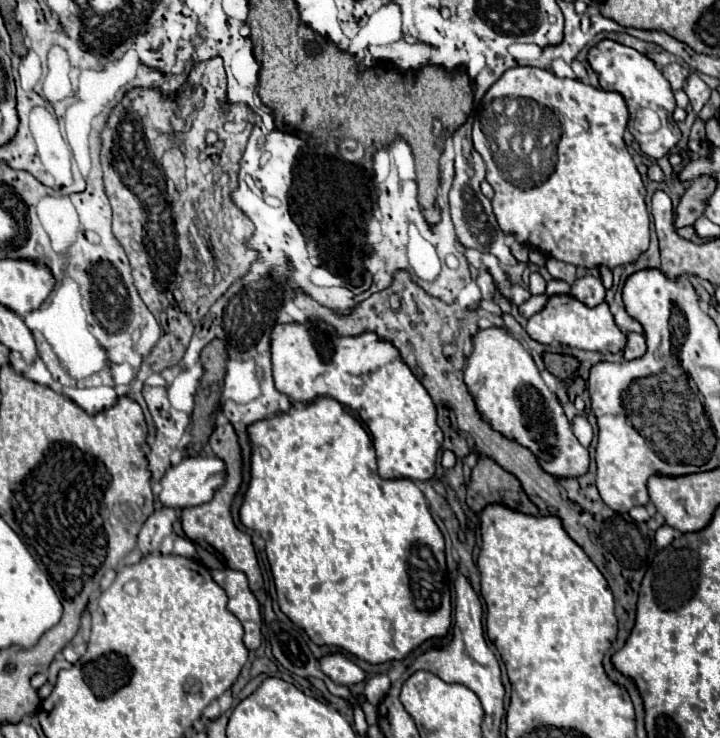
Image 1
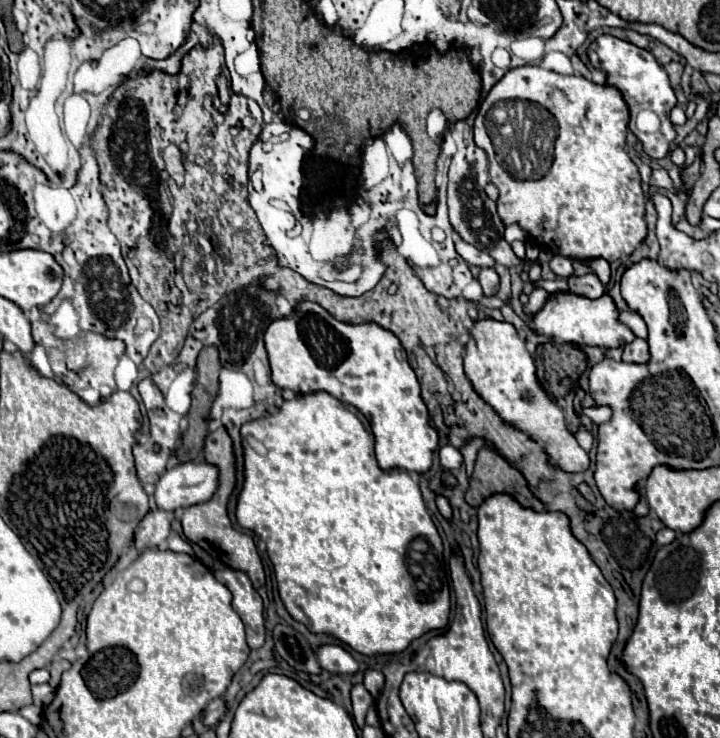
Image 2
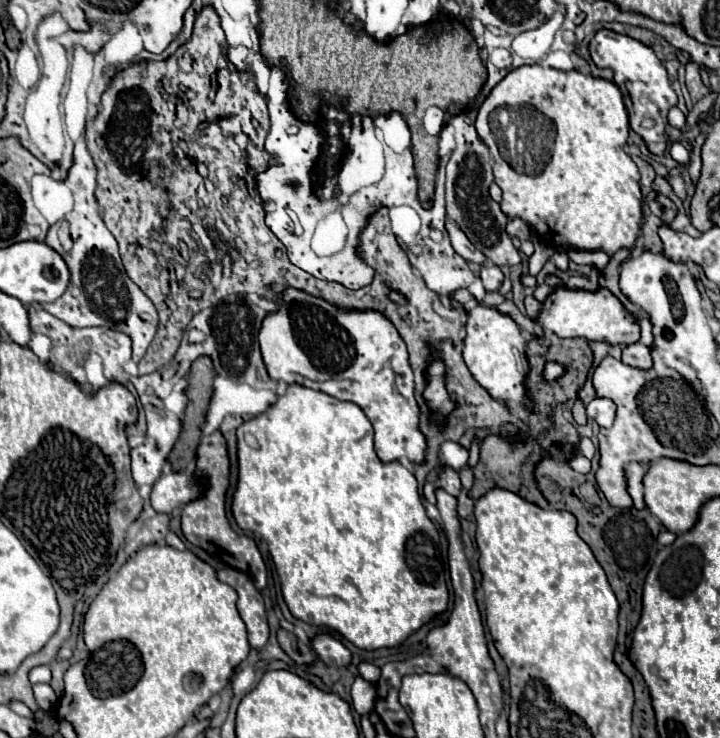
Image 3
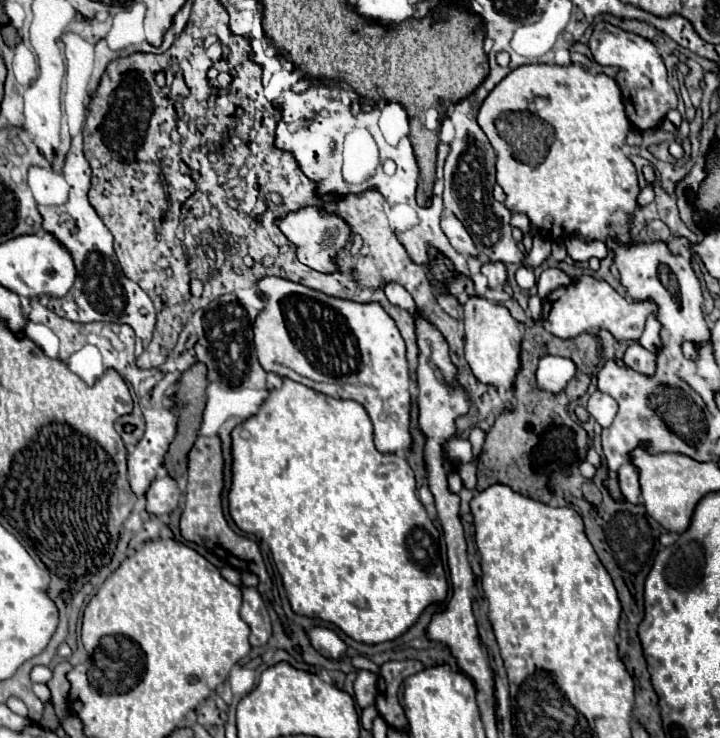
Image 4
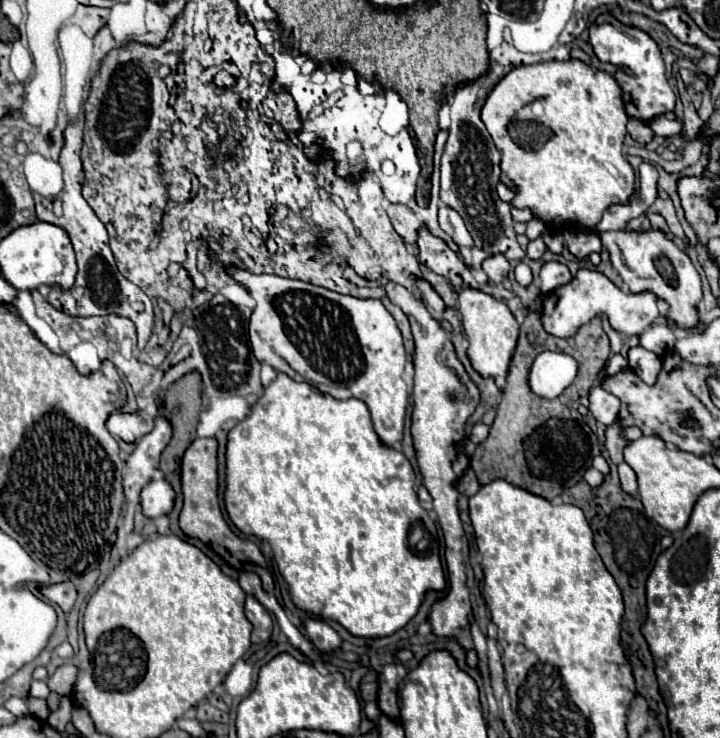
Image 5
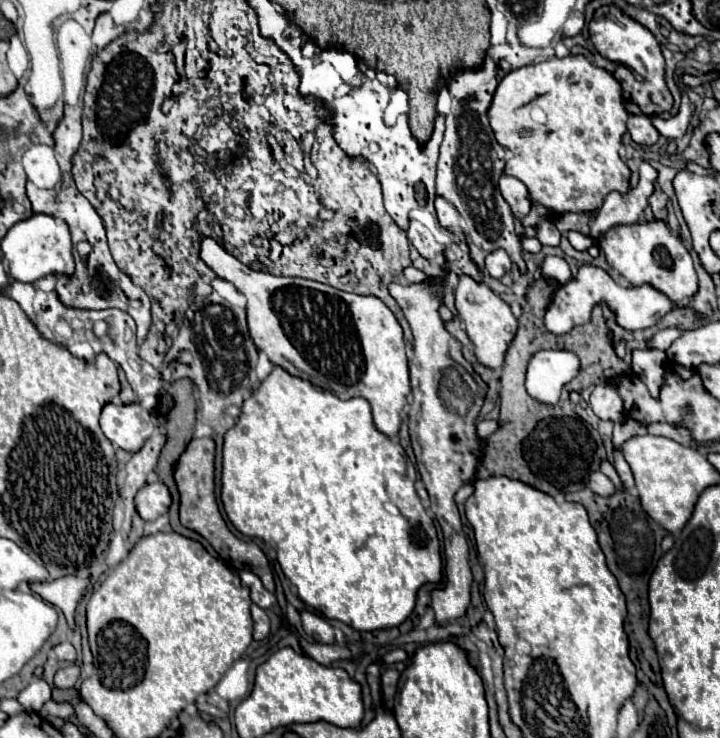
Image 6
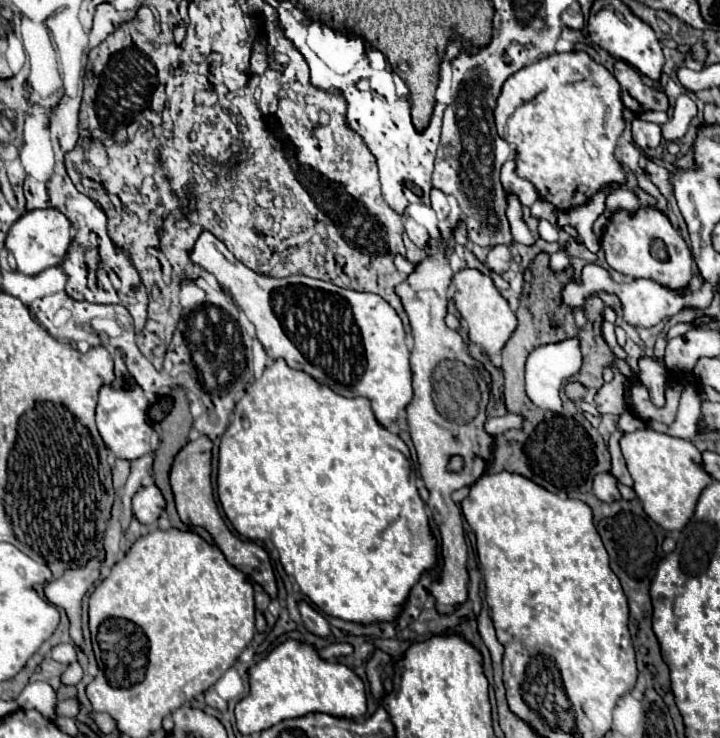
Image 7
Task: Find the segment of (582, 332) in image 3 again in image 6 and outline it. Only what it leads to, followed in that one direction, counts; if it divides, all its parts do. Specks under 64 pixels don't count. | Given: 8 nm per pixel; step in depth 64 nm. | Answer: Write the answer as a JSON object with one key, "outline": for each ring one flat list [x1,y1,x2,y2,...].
{"outline":[[584,264,584,266,580,266,578,274,570,282,566,282,564,286,554,290,554,298,544,316,546,330,550,330,552,334,558,334,558,336,568,334,572,330,572,326,590,322,590,314,596,304,606,304,614,312,616,324,620,324,622,328,626,328,630,332,646,330,646,328,654,326,662,316,666,316,674,308,674,304,670,300,666,300,666,296,662,296,662,292,650,288,648,284,644,284,640,288,632,288,632,286,622,288,602,268]]}

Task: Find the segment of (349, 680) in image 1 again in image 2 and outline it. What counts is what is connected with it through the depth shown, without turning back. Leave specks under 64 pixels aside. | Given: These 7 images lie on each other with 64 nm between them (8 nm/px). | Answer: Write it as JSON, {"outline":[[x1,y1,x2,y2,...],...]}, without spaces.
{"outline":[[334,644,322,646,318,650,318,662,324,670,332,674,354,676,358,672,358,662,342,646,334,646]]}

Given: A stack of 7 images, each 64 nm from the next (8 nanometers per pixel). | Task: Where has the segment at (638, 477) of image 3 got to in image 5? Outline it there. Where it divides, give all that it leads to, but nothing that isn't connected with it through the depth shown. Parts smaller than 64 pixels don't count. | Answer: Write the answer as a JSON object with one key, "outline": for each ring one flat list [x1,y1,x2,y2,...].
{"outline":[[618,464,618,474,620,474,620,486,628,496,638,496,638,484,636,484,636,472,626,464]]}

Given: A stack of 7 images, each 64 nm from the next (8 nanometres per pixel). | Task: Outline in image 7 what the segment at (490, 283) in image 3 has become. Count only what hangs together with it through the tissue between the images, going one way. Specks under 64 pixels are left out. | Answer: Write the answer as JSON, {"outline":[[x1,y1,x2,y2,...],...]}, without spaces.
{"outline":[[494,246,490,252,488,252,488,258,486,258,486,266,500,274,500,272,506,272,510,268,510,250,506,246]]}

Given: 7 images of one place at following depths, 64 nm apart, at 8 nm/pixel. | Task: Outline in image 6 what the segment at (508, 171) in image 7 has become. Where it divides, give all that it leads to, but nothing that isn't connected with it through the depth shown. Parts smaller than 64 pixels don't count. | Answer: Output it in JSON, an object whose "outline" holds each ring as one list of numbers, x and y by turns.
{"outline":[[502,174,498,188,500,188,502,198,510,204,512,214,516,218,524,218,530,212,532,204,528,200,528,190,526,190,526,186,518,178,512,178,512,176]]}

